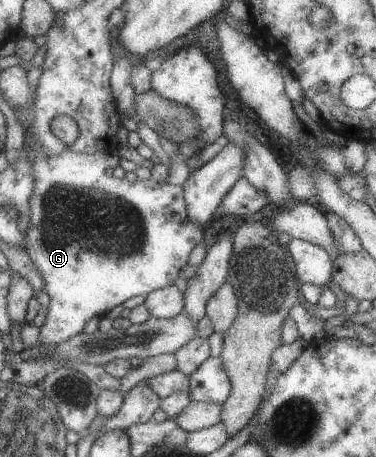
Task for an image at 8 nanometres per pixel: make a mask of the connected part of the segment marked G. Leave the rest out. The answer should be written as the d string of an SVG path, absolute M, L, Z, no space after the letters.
M111 145L111 149L103 149L99 153L75 153L75 151L61 153L61 155L51 155L45 153L37 147L37 153L33 155L33 175L37 177L37 185L35 185L35 193L31 199L31 229L27 231L27 251L33 259L39 273L43 275L45 281L45 292L48 296L49 303L45 320L39 327L39 338L45 341L45 345L61 345L67 339L73 339L77 333L80 333L85 324L91 317L105 316L110 309L117 307L127 299L138 295L147 295L151 291L169 287L174 284L177 277L180 277L180 269L188 263L188 256L191 249L202 242L203 232L199 229L199 225L195 225L193 221L187 219L185 203L183 201L183 191L181 186L176 184L157 183L152 179L145 181L136 180L129 183L127 179L115 179L115 177L104 173L105 169L114 169L119 162L117 148Z

